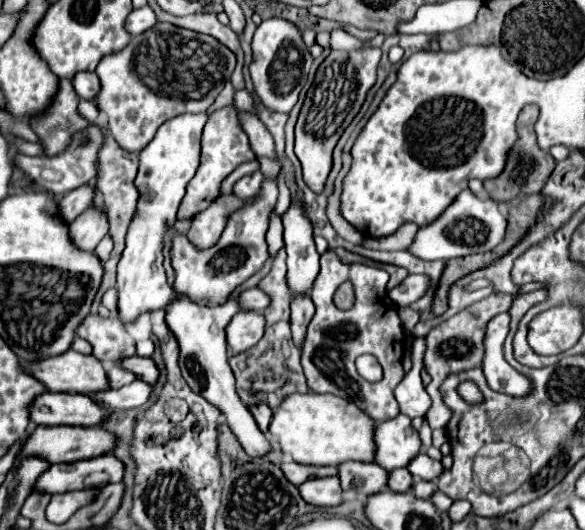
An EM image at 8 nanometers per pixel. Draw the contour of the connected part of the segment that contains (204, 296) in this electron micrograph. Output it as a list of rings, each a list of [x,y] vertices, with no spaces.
[[[264,179],[256,203],[246,205],[244,209],[232,213],[220,241],[206,251],[198,251],[196,247],[192,247],[192,243],[184,235],[176,235],[172,241],[172,267],[176,271],[174,289],[188,295],[190,301],[194,303],[216,305],[216,303],[224,303],[238,285],[242,285],[246,279],[258,273],[264,267],[264,263],[270,259],[266,229],[268,229],[270,211],[276,205],[276,197],[278,197],[276,181]]]

